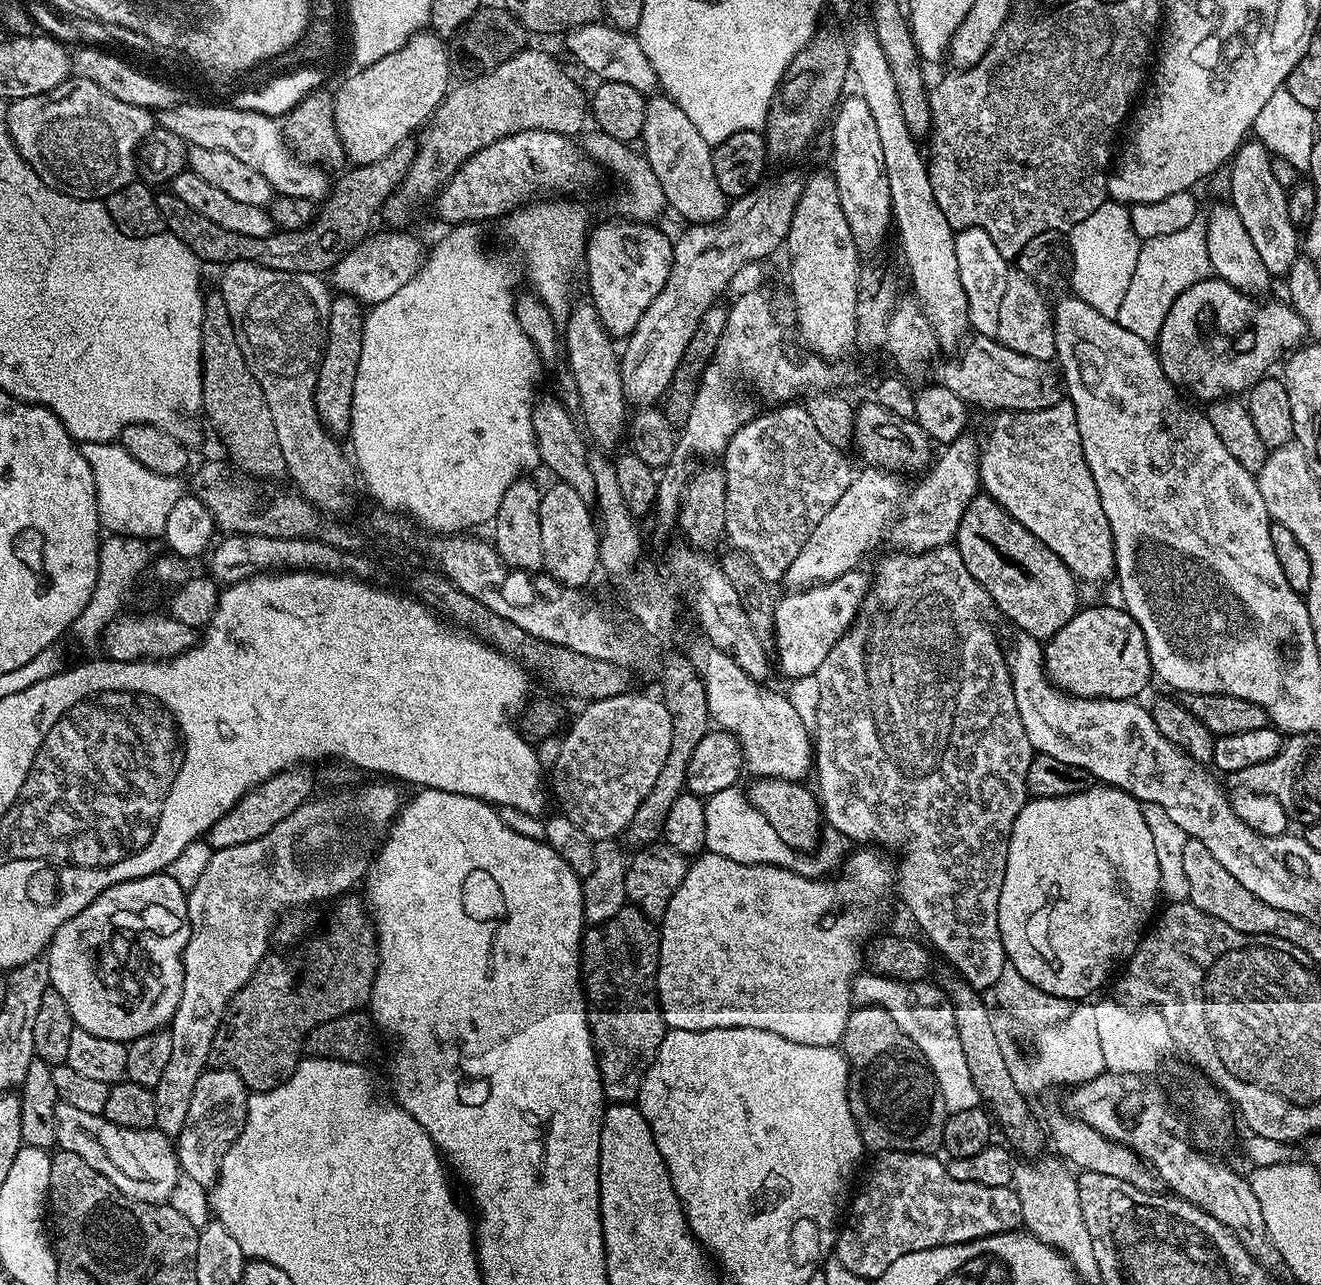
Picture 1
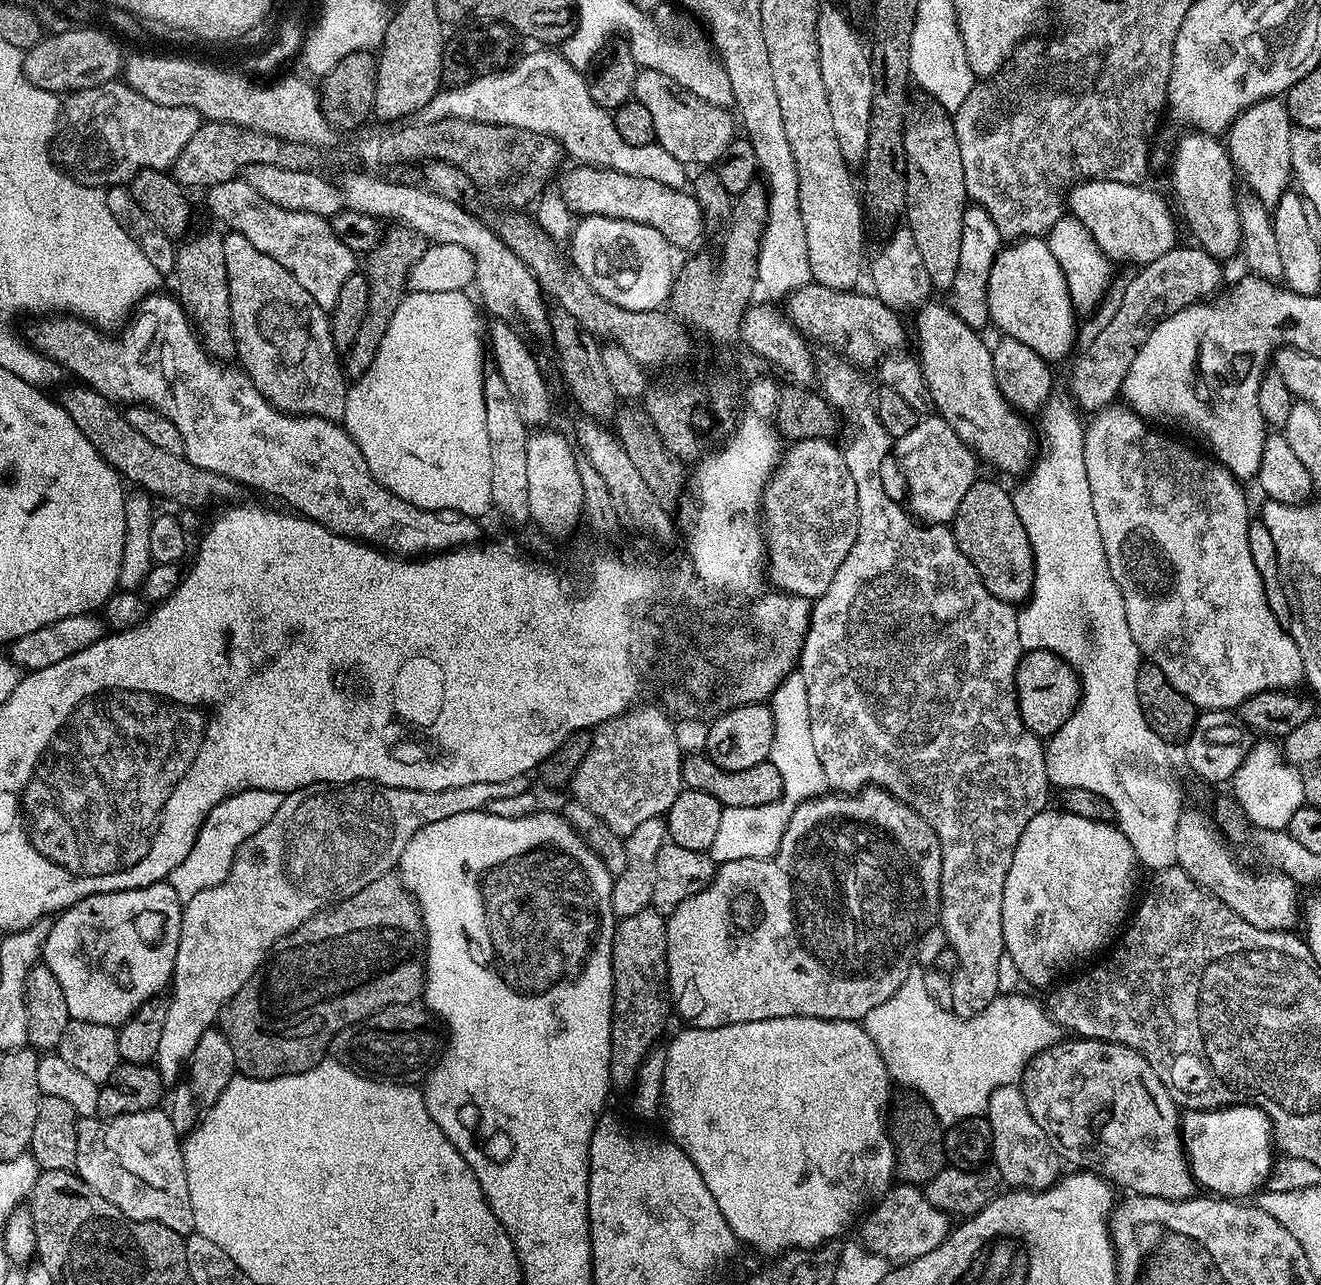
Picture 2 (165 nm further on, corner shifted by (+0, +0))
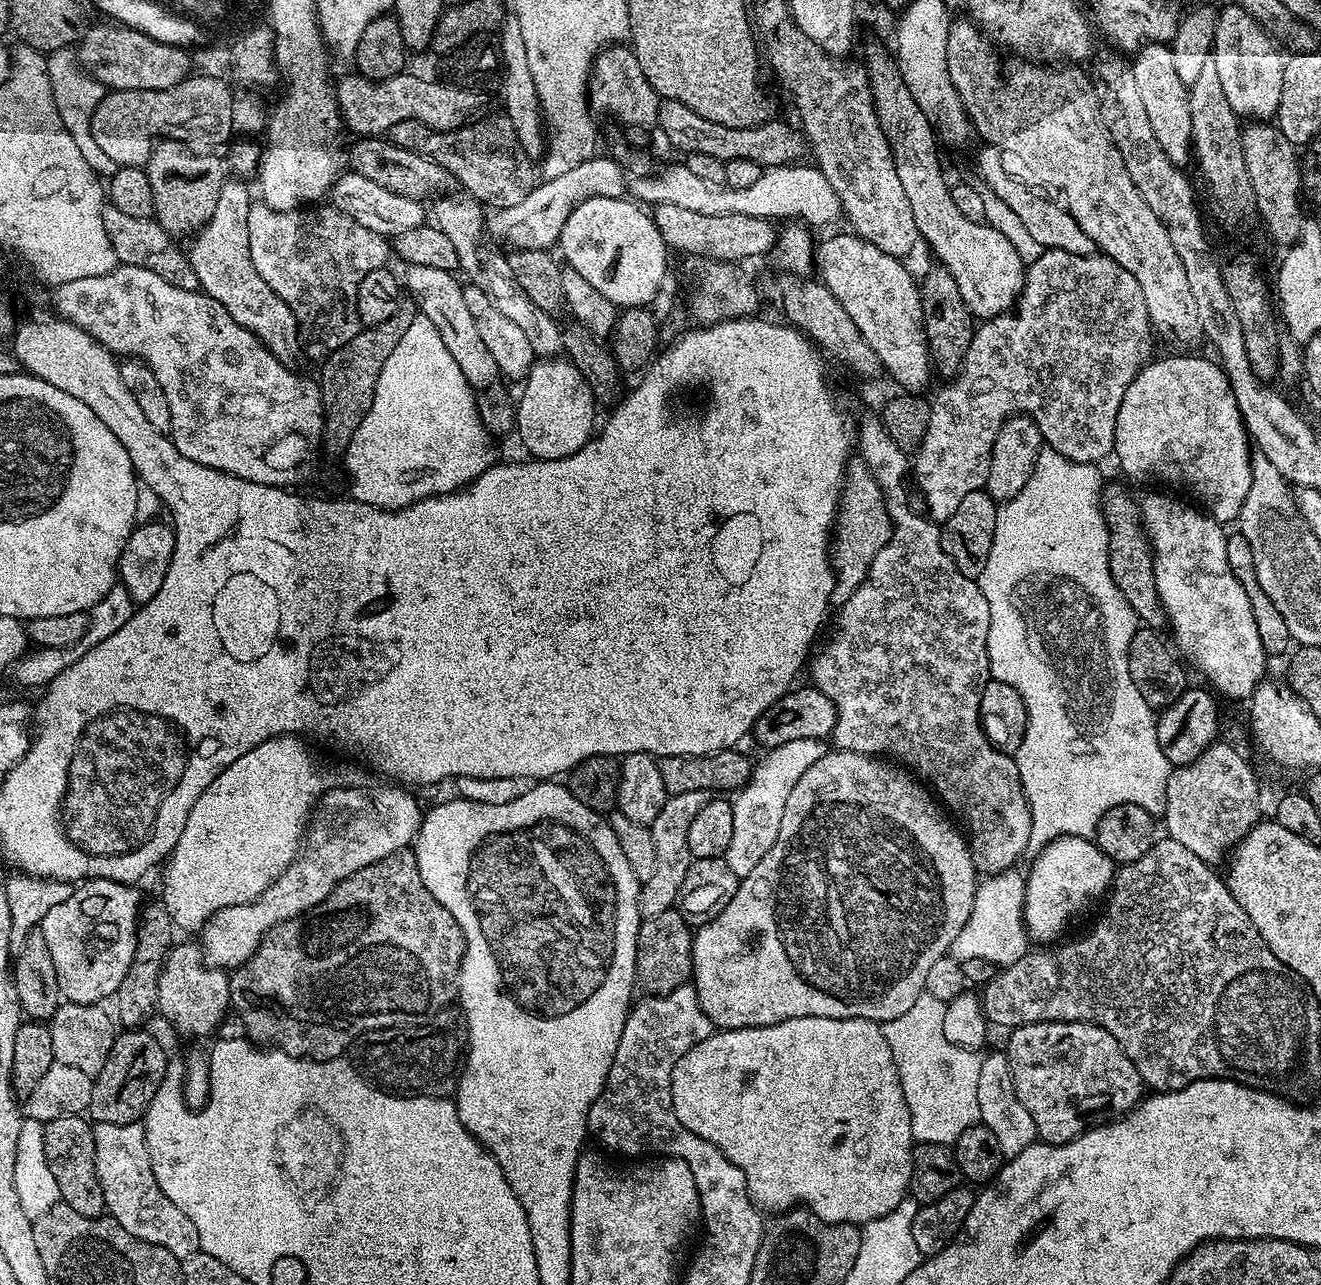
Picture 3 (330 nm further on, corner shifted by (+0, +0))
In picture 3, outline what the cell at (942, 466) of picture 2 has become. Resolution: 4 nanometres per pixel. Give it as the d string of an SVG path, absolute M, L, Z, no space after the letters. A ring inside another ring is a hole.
M1045 250L1038 262L1027 265L1024 288L1014 307L973 331L964 365L945 383L940 397L931 401L926 434L914 453L916 484L932 507L931 519L948 520L966 494L987 485L994 438L1010 416L1029 416L1038 426L1041 441L1074 462L1099 465L1100 460L1111 457L1118 406L1130 382L1153 359L1152 336L1146 298L1130 270L1122 270L1103 254L1079 256L1066 250Z

